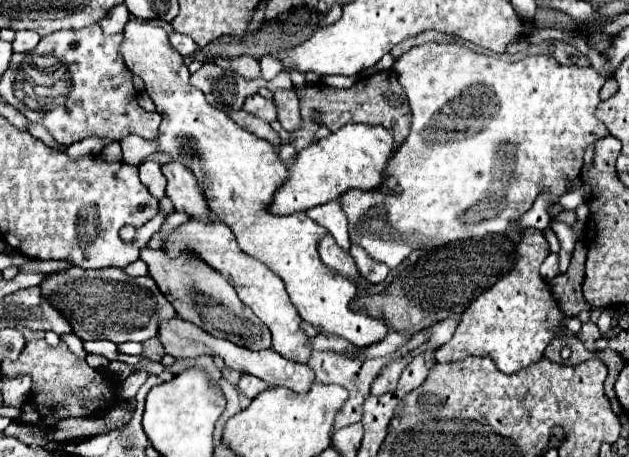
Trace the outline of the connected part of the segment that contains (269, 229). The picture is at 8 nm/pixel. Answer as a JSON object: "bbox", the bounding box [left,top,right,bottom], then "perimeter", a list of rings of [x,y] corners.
{"bbox":[119,19,389,347],"perimeter":[[[131,19],[125,25],[119,51],[129,71],[143,79],[146,93],[163,115],[161,137],[145,141],[137,135],[127,135],[121,141],[123,163],[139,165],[151,153],[167,153],[171,159],[185,163],[203,187],[211,213],[231,227],[239,247],[263,261],[285,281],[287,293],[303,321],[321,327],[325,335],[339,335],[359,347],[379,343],[389,333],[387,325],[381,319],[351,311],[349,303],[355,297],[357,285],[321,263],[317,245],[329,231],[305,213],[271,213],[269,205],[273,203],[273,195],[287,179],[287,167],[273,145],[243,131],[229,115],[205,101],[205,95],[189,83],[183,57],[171,47],[165,29],[159,25]]]}

